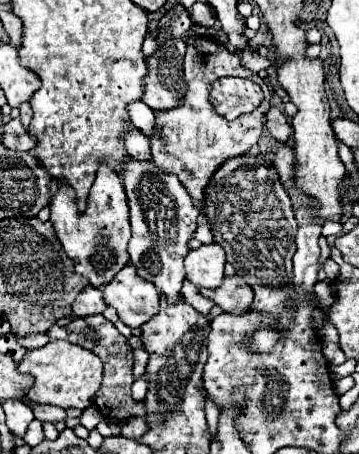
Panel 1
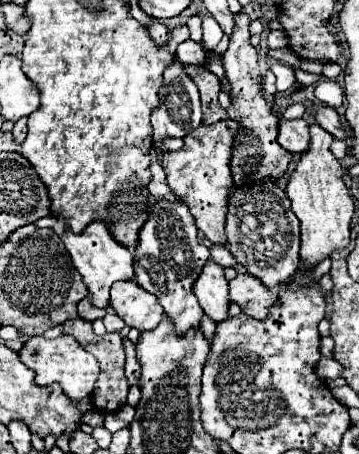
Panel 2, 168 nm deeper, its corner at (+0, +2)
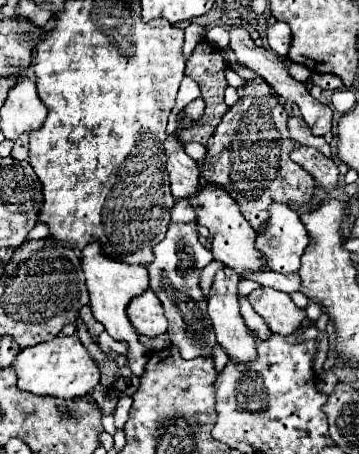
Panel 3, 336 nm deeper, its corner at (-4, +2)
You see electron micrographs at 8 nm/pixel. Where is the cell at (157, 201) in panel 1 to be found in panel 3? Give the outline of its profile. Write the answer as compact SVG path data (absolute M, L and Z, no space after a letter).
M170 224L166 238L154 246L156 260L148 266L150 272L150 290L160 298L164 306L164 316L168 320L168 336L170 344L180 350L184 360L192 360L198 356L212 356L216 346L216 336L210 324L210 316L206 312L206 300L198 286L200 272L204 266L212 262L212 252L198 242L196 224Z

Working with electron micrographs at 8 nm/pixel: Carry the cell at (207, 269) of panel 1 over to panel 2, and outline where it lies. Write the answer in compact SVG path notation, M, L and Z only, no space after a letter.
M208 260L200 272L200 276L194 282L194 294L202 306L202 310L214 320L214 322L222 322L228 318L228 280L224 278L224 268L222 264L218 264L216 260Z

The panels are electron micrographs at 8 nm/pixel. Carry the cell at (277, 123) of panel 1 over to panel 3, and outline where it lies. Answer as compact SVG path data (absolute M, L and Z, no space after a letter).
M302 146L300 150L294 150L290 156L308 174L312 174L312 178L316 180L316 186L324 188L326 192L332 192L336 188L336 184L338 184L338 168L336 168L336 164L332 160L322 156L316 148Z

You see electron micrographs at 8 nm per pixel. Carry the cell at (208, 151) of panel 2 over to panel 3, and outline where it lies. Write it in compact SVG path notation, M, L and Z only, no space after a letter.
M202 184L202 192L194 198L190 198L190 204L196 210L198 224L202 224L210 230L214 260L232 268L238 276L244 276L246 272L268 270L264 254L258 252L258 248L254 246L258 232L248 224L248 220L242 216L238 204L228 196L228 192L222 192L222 188L214 188L212 184Z

